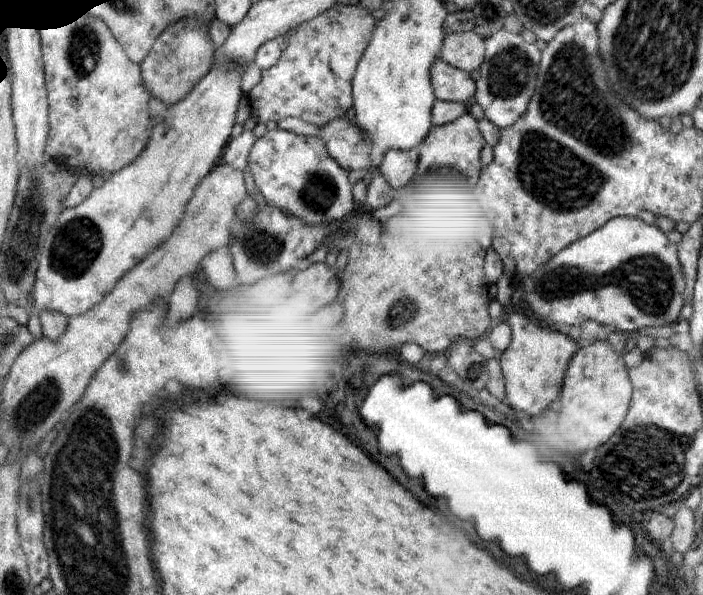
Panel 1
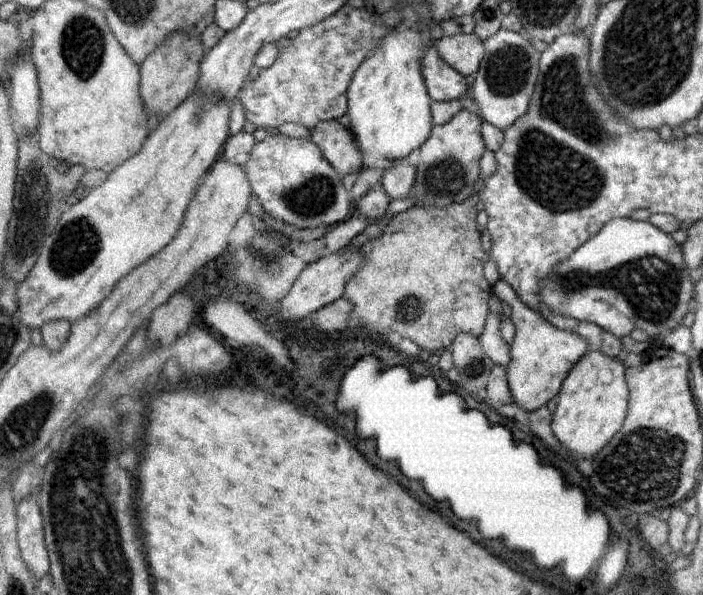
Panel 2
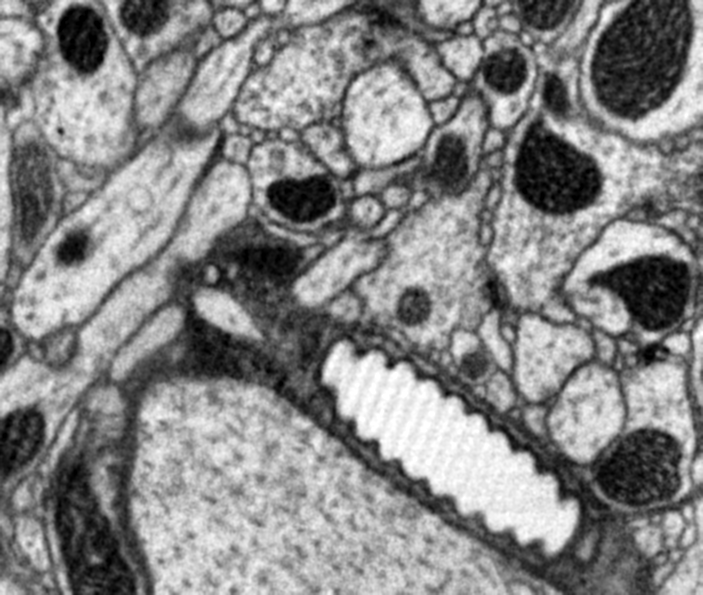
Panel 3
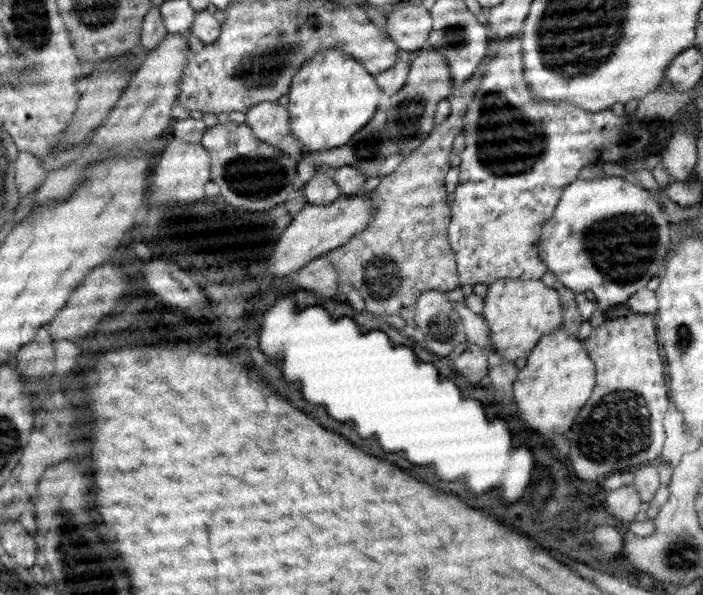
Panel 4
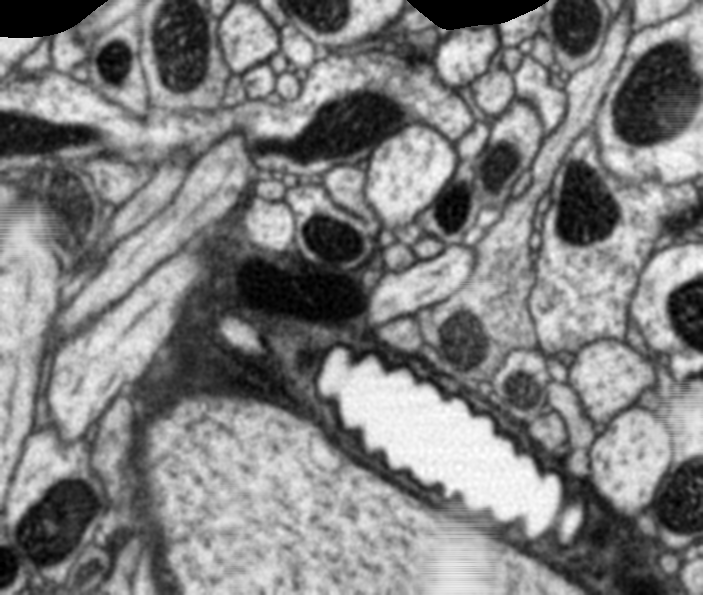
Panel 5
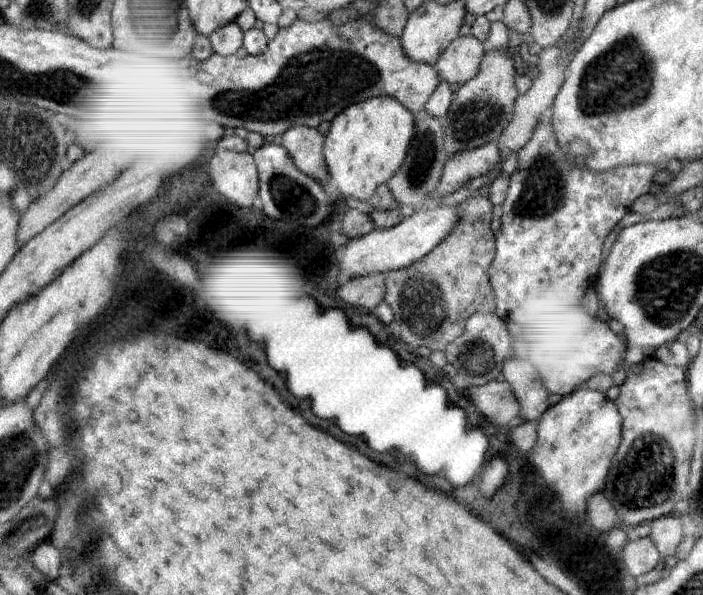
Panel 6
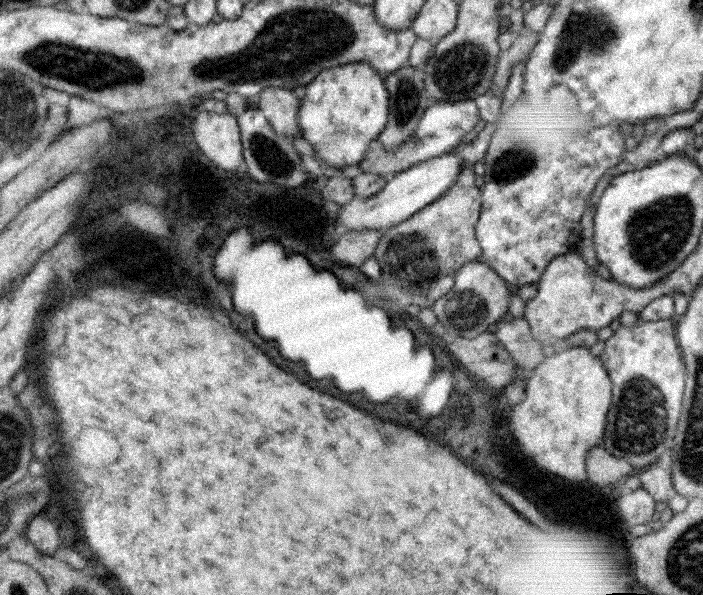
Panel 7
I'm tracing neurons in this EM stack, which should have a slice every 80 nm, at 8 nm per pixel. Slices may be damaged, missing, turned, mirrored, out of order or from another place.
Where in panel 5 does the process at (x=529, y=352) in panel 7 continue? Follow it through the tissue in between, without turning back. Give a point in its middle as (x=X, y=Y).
(x=581, y=436)

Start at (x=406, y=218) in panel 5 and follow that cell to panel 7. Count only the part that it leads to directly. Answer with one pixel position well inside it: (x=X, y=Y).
(x=346, y=108)

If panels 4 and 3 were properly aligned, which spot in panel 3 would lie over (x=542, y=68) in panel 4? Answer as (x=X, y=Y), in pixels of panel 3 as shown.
(x=591, y=108)

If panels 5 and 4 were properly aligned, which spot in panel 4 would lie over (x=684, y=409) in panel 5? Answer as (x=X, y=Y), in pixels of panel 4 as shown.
(x=604, y=343)

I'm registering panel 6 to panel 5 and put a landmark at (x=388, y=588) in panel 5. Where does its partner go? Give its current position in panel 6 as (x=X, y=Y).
(x=330, y=549)

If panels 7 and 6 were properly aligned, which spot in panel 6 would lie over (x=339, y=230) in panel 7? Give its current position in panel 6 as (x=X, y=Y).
(x=355, y=271)

